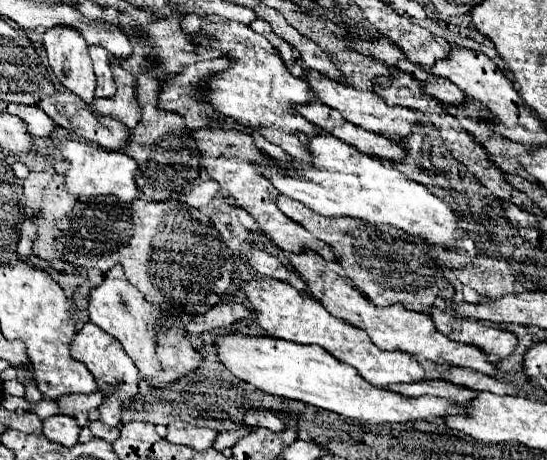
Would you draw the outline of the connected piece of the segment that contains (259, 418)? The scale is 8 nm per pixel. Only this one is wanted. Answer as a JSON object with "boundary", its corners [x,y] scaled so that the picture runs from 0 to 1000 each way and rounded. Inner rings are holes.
{"boundary":[[[452,887],[444,913],[452,926],[463,926],[463,930],[488,930],[499,939],[517,935],[514,917],[506,926],[506,900],[495,891],[484,891],[484,887]]]}

